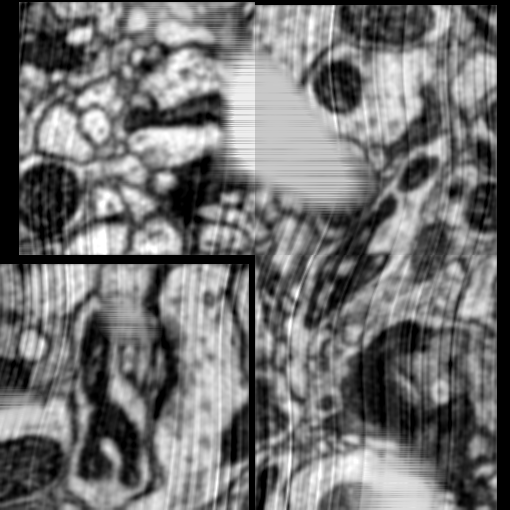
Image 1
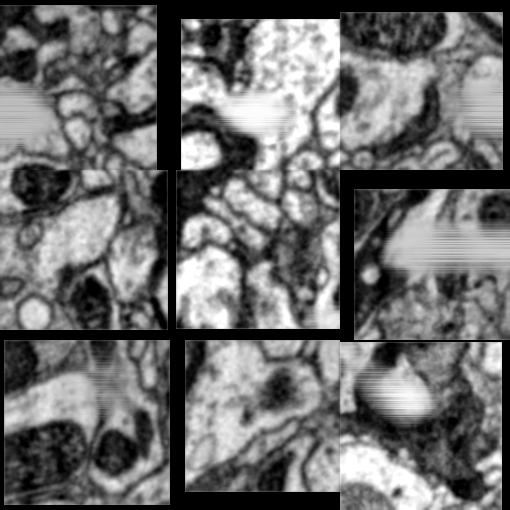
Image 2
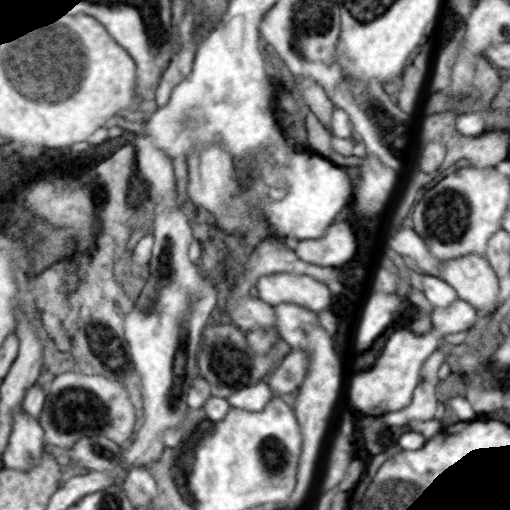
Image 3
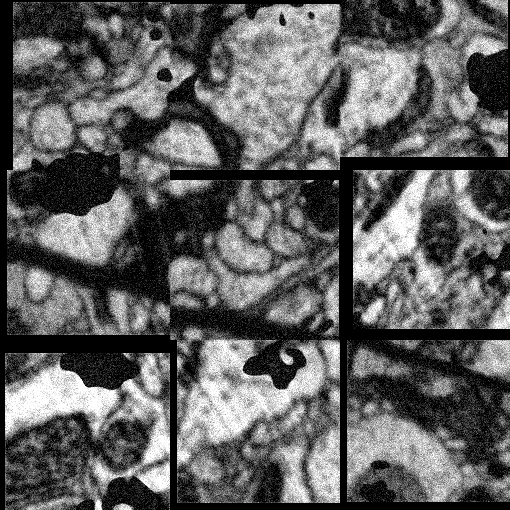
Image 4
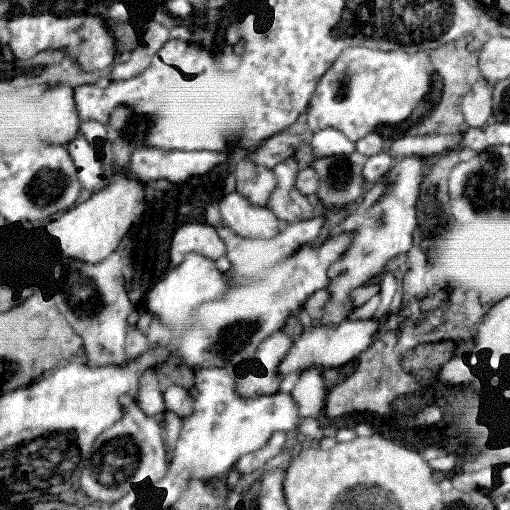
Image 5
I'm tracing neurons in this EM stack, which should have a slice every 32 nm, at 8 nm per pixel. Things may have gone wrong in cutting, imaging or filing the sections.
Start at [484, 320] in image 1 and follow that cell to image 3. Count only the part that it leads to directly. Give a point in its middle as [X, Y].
[24, 370]

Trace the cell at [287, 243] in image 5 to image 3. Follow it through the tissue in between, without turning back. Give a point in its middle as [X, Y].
[268, 258]

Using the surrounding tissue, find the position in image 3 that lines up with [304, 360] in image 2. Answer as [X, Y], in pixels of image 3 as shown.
[181, 162]

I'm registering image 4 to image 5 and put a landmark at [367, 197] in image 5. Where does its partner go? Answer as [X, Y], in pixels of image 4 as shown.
[370, 206]

